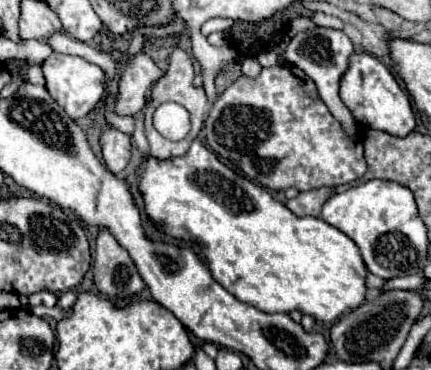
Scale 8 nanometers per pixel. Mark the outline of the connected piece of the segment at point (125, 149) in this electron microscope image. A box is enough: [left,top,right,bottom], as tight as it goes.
[102,128,130,172]

